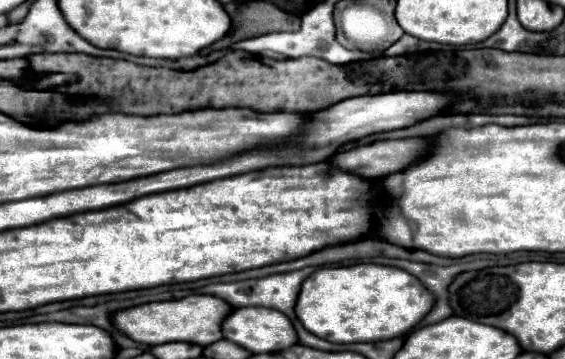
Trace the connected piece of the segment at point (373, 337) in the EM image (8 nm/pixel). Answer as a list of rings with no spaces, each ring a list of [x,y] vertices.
[[[354,264],[320,268],[304,280],[296,304],[302,326],[328,342],[380,342],[406,336],[434,308],[436,296],[402,268],[382,264]]]

